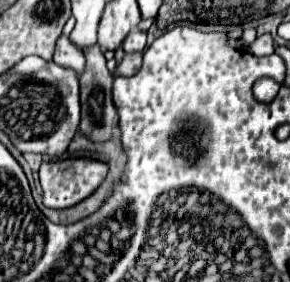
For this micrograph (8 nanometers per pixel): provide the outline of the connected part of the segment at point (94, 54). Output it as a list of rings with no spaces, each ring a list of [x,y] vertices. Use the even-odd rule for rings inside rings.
[[[98,44],[88,46],[86,54],[86,68],[80,74],[80,102],[82,102],[82,122],[80,130],[88,134],[92,140],[104,142],[112,136],[112,126],[116,124],[116,106],[112,102],[112,80],[114,76],[106,68],[106,58]]]

